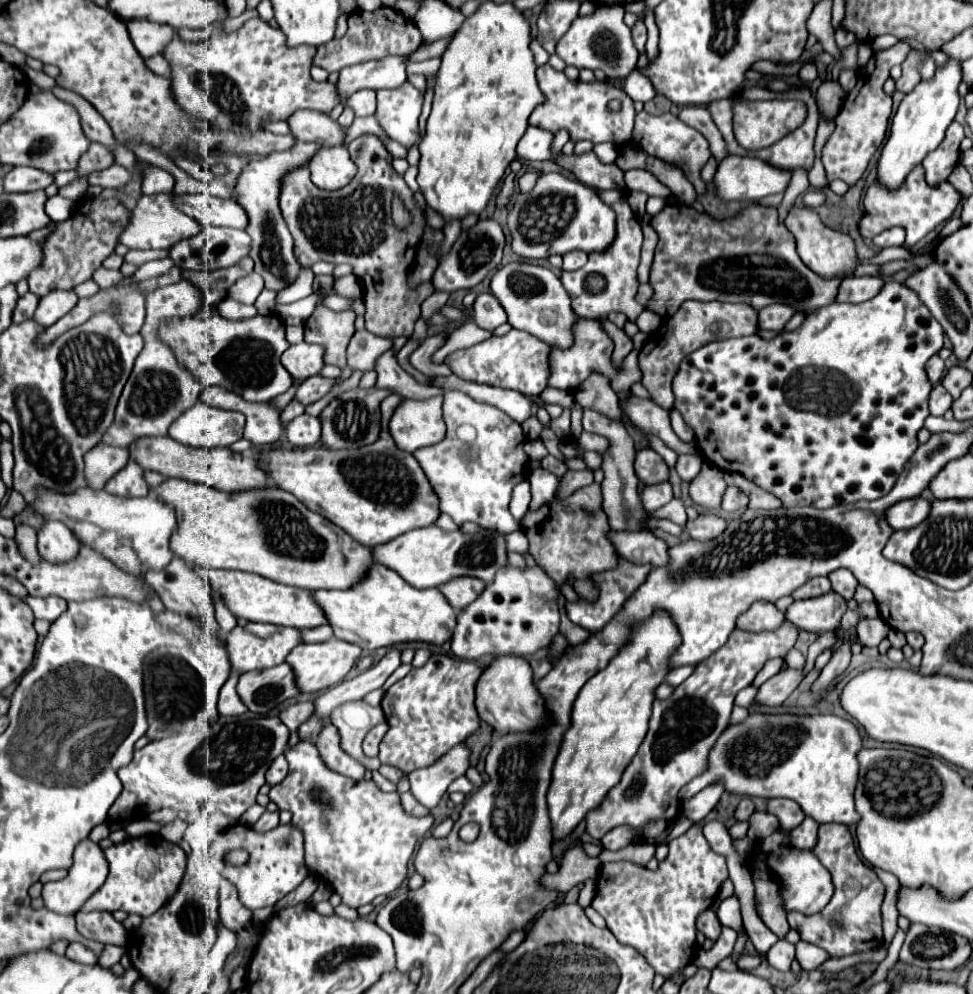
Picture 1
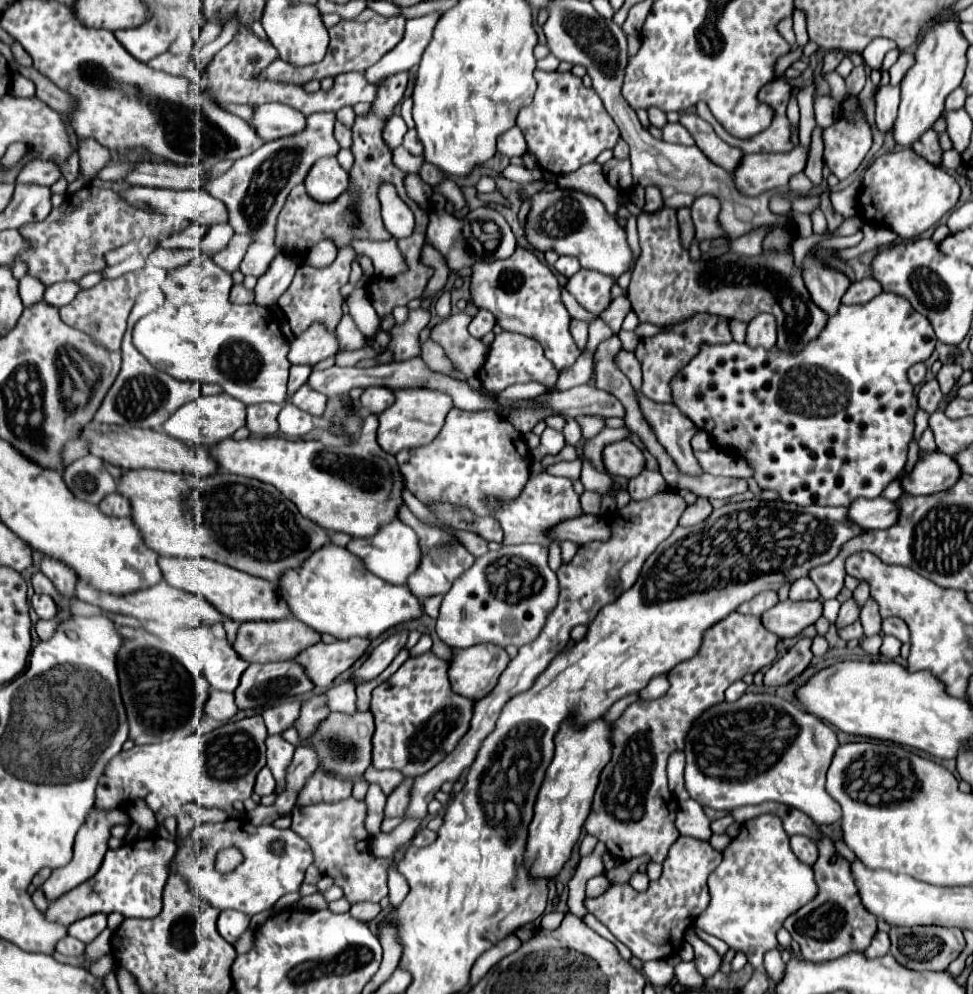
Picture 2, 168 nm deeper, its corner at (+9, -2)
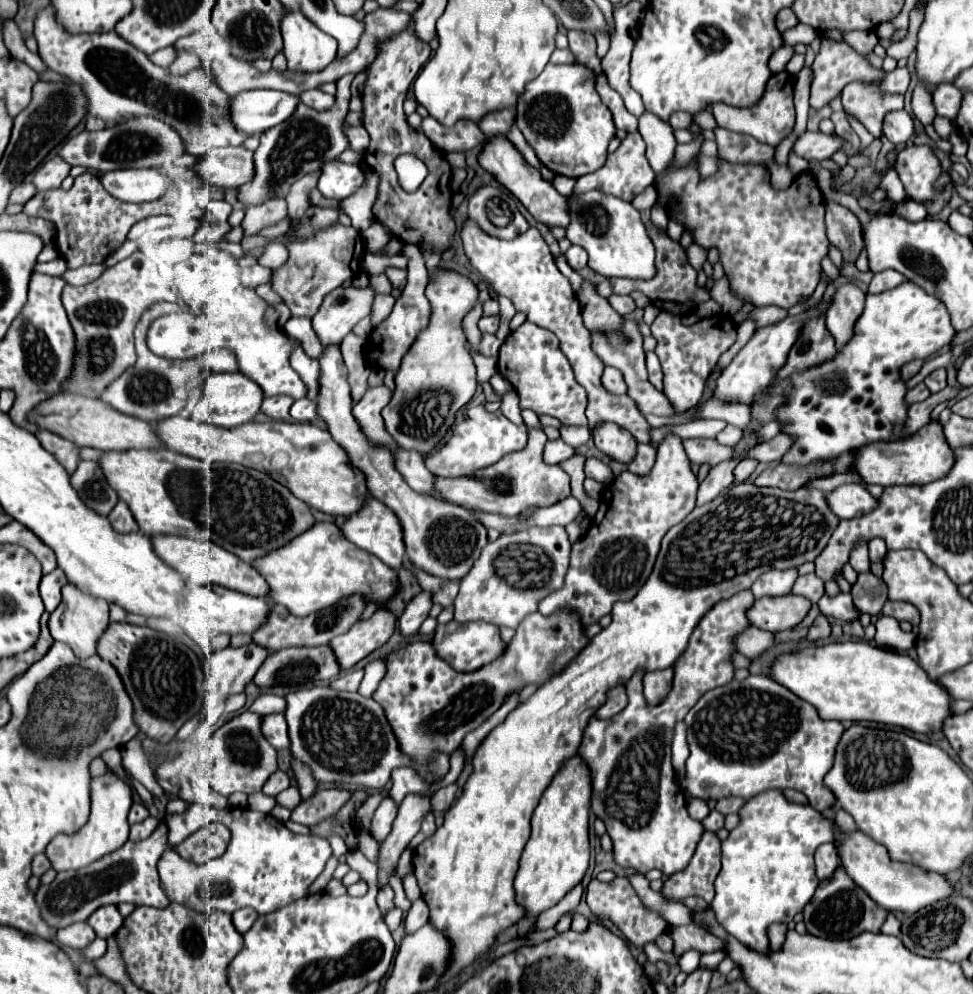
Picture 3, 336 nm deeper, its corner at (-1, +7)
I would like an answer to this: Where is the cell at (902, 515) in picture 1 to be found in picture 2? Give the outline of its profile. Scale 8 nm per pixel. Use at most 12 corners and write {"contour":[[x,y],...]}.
{"contour":[[884,497],[854,499],[848,519],[862,529],[886,529],[898,509]]}

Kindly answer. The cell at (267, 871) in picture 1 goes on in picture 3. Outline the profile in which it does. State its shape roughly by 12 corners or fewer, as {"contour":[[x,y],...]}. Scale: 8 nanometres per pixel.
{"contour":[[208,806],[168,814],[158,862],[168,898],[200,912],[276,912],[332,856],[272,814],[218,810],[232,840],[194,864],[174,846]]}

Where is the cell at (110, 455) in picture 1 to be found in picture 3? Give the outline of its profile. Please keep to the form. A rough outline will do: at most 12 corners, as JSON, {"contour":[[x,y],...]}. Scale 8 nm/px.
{"contour":[[80,462],[70,482],[92,510],[110,514],[118,494],[98,462]]}

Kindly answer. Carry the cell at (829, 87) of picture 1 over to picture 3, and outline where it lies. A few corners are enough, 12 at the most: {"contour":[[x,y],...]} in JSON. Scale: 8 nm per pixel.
{"contour":[[830,198],[826,200],[828,240],[844,260],[862,250],[858,218]]}

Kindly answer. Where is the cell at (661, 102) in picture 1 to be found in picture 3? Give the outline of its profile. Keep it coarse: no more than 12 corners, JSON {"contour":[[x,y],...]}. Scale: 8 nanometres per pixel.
{"contour":[[674,112],[668,124],[672,128],[688,128],[692,114]]}

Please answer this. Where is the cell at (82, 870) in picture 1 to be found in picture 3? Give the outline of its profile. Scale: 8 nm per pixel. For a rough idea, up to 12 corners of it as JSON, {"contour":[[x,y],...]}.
{"contour":[[92,778],[92,814],[46,850],[56,872],[80,870],[128,840],[132,790]]}

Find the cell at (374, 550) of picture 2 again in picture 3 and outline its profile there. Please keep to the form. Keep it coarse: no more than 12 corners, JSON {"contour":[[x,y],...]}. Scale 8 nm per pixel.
{"contour":[[372,498],[342,532],[400,570],[406,544],[398,516]]}

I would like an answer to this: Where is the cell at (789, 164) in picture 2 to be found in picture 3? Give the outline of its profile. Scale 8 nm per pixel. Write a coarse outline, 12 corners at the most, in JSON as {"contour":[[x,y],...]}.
{"contour":[[836,134],[798,136],[792,152],[804,160],[824,160],[840,150]]}

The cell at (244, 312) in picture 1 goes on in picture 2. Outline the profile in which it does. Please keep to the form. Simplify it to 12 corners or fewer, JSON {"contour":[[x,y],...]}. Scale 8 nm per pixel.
{"contour":[[234,285],[230,301],[238,305],[252,303],[254,291]]}

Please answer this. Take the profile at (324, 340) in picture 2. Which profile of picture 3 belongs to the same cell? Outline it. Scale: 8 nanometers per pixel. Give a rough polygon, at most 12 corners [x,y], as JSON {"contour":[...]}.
{"contour":[[336,288],[312,318],[324,346],[370,314],[372,288]]}

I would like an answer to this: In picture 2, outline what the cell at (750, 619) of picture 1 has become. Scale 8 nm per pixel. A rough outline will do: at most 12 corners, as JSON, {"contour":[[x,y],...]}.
{"contour":[[762,591],[738,611],[760,617],[778,603],[776,591]]}

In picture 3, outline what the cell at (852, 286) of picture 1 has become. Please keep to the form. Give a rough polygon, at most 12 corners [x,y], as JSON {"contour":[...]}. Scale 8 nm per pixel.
{"contour":[[896,270],[874,274],[868,294],[880,294],[906,278]]}

